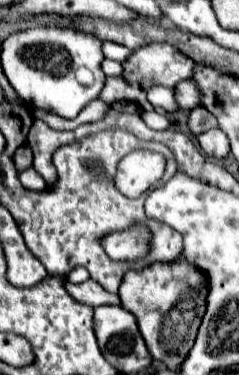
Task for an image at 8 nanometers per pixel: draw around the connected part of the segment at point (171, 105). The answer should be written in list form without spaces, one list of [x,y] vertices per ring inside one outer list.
[[[152,86],[148,90],[148,100],[152,106],[160,106],[166,112],[176,112],[180,110],[180,106],[176,104],[174,98],[174,88],[166,88],[166,86]]]

